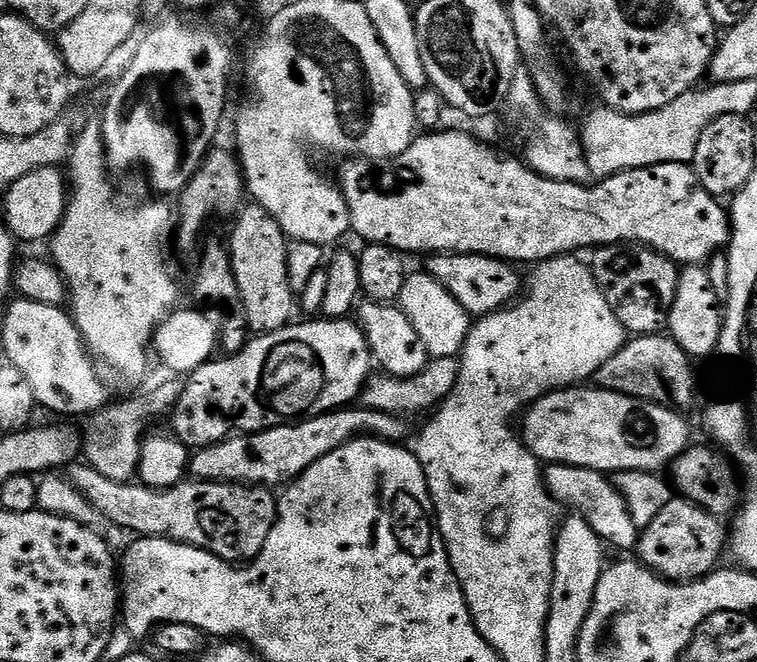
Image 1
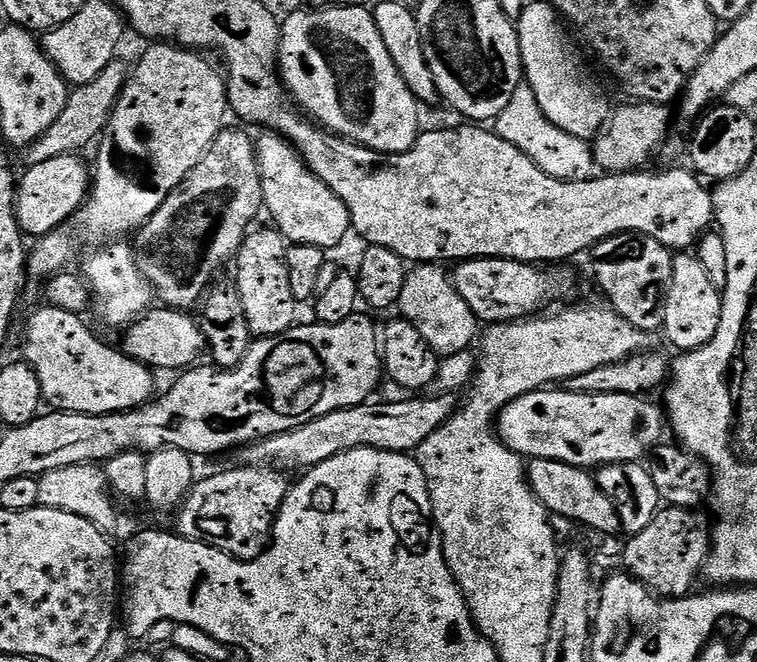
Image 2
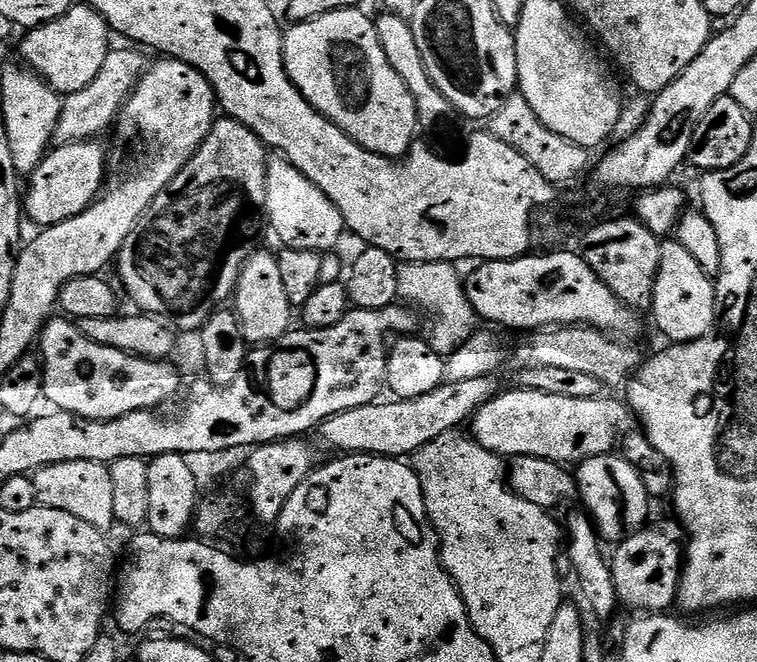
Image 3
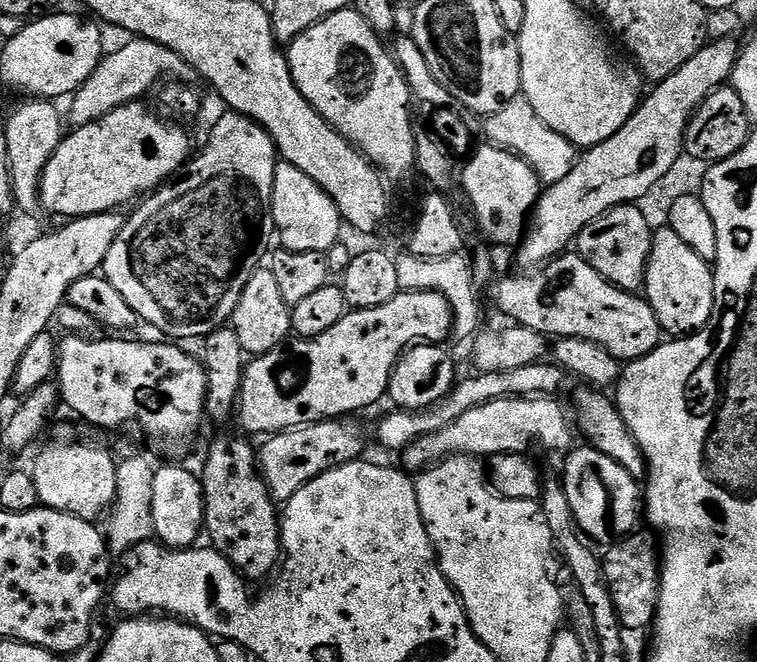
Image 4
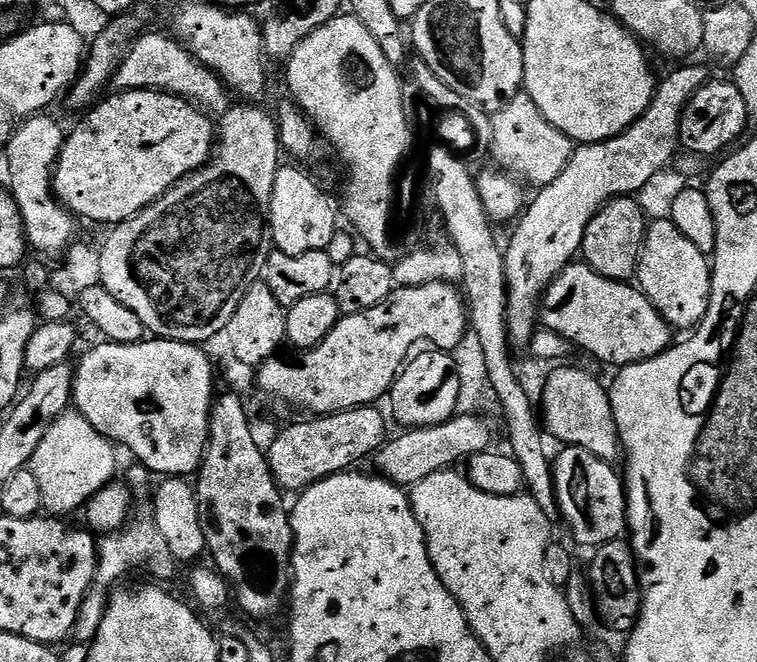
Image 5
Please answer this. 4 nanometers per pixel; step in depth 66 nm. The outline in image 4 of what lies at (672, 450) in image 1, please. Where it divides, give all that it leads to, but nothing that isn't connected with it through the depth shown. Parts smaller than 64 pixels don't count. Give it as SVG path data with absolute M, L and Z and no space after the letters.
M509 398L474 406L474 410L466 410L458 422L450 422L450 426L442 426L442 430L426 434L403 449L403 467L409 473L419 474L441 460L447 460L449 456L491 458L507 452L524 454L529 451L527 448L531 444L541 444L544 448L563 453L573 447L574 424L558 401L556 398Z

